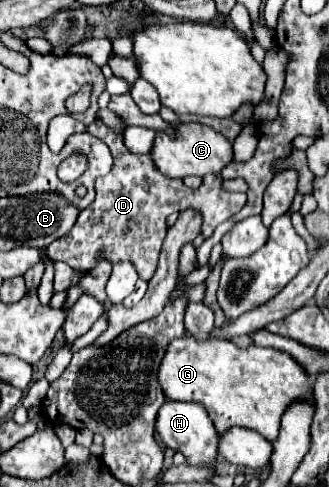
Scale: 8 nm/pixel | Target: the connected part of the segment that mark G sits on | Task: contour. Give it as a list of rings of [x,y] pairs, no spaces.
[[[187,334],[183,338],[173,340],[165,352],[165,358],[161,360],[157,376],[159,376],[159,386],[167,400],[197,402],[205,406],[217,432],[225,432],[229,426],[243,426],[243,428],[259,432],[269,442],[273,442],[279,434],[279,424],[281,424],[281,416],[285,408],[293,400],[313,398],[309,376],[293,358],[289,358],[287,352],[281,352],[275,348],[257,348],[257,346],[239,348],[235,342],[219,340],[219,338],[209,338],[205,342],[199,342]]]

